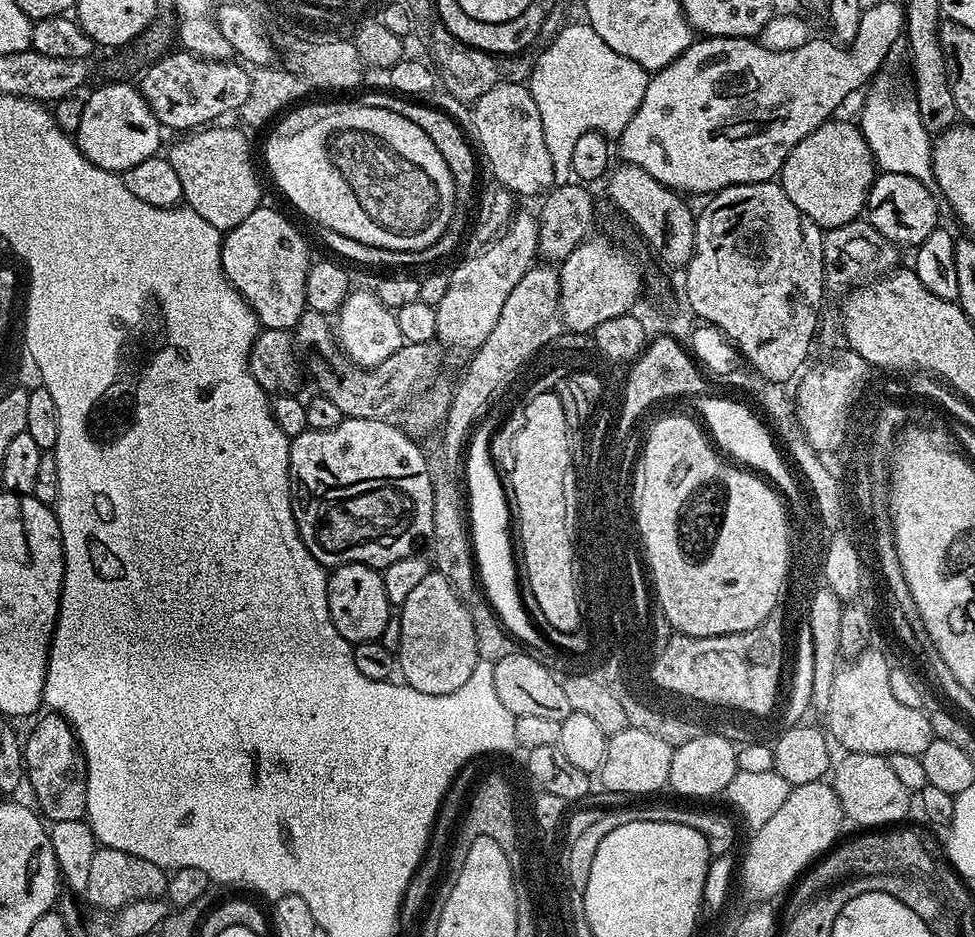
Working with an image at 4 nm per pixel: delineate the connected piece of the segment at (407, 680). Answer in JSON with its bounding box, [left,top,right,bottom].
[398,570,478,694]

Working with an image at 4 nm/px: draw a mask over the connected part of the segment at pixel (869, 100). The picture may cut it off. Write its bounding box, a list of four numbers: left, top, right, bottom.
[858,75,933,185]

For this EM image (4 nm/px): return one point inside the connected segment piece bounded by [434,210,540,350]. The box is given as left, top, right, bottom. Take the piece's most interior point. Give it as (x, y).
(477, 289)

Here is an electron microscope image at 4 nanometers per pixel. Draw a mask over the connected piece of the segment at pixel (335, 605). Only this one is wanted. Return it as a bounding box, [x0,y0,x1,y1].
[328,564,394,646]

